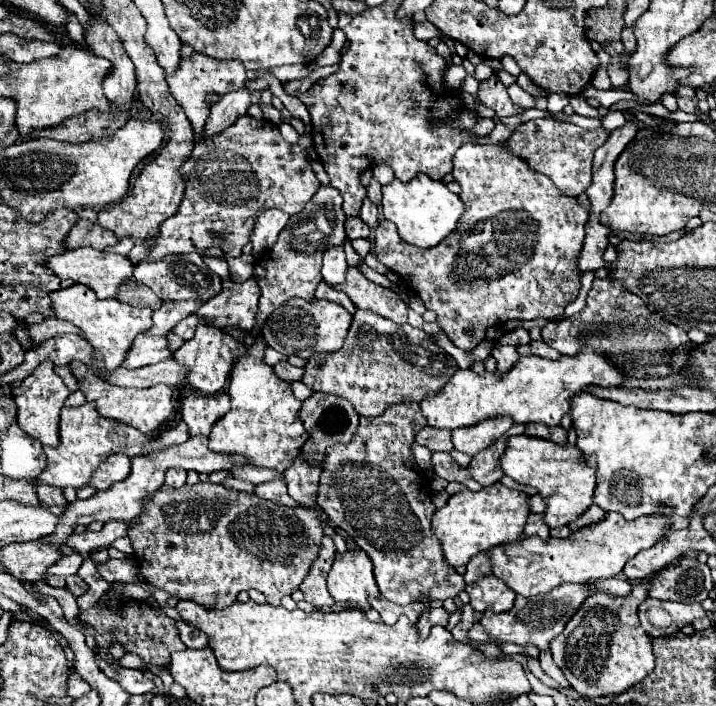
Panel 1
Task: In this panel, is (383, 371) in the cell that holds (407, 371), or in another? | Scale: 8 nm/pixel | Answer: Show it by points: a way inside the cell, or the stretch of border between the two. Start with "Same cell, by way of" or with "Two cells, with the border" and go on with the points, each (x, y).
Same cell, by way of (399, 374)

